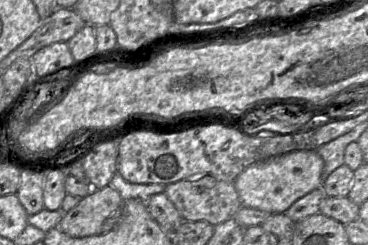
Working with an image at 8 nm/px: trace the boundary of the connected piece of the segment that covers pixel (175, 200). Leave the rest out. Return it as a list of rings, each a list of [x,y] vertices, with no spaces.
[[[200,175],[168,184],[166,196],[175,205],[183,221],[206,221],[214,226],[233,218],[242,207],[234,182],[225,182],[211,175]]]

